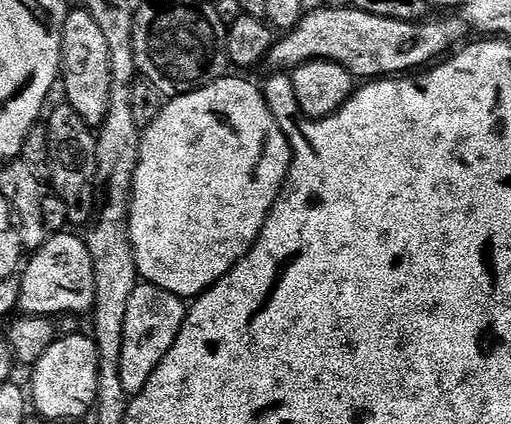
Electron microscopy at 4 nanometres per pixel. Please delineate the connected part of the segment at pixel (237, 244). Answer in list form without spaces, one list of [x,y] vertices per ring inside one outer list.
[[[222,76],[208,85],[203,85],[200,89],[195,89],[193,93],[184,93],[181,97],[171,98],[158,115],[158,119],[154,119],[150,128],[143,130],[140,139],[140,158],[132,180],[132,212],[128,214],[128,230],[136,260],[136,272],[147,284],[158,287],[162,291],[170,291],[181,299],[195,299],[207,289],[211,289],[249,253],[262,227],[268,222],[274,203],[284,191],[284,181],[292,166],[292,148],[282,127],[278,127],[266,103],[261,86],[247,81],[244,78],[247,76],[232,76]]]

